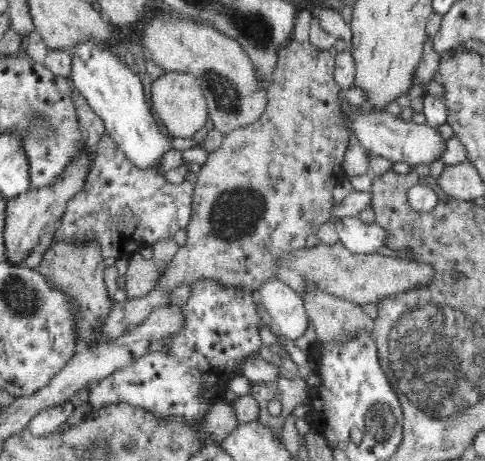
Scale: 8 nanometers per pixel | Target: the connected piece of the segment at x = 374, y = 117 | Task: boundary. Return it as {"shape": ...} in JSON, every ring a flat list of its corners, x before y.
{"shape":[[355,110,345,118,345,128,358,138,361,146,371,155,390,160,391,163,404,161,410,167,432,163,434,159,442,157,446,140,438,130,428,124,418,125,414,122,404,122,401,117,391,112]]}

